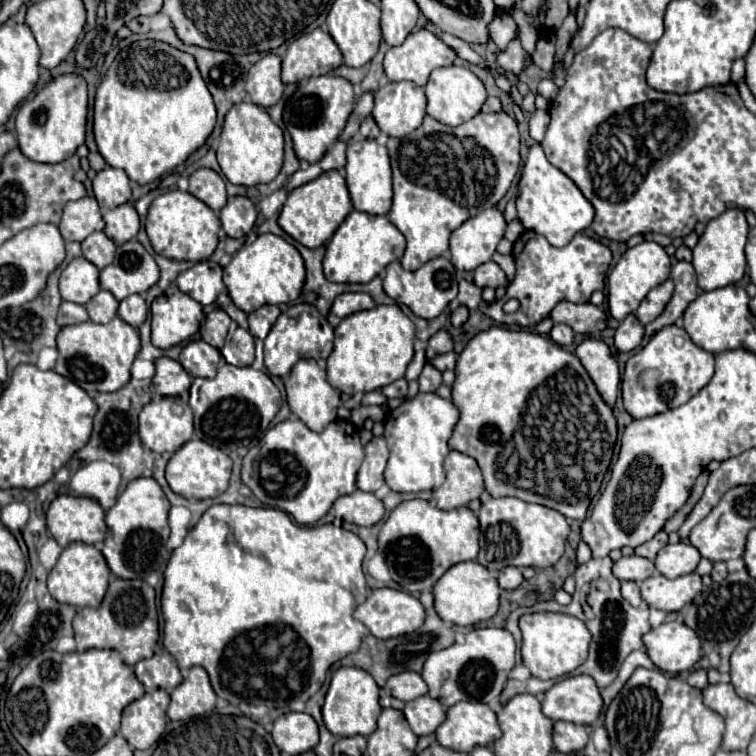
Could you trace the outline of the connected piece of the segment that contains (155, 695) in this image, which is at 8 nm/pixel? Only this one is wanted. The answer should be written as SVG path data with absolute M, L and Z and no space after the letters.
M163 689L145 693L123 709L121 735L133 749L149 749L165 731L165 711L169 695Z

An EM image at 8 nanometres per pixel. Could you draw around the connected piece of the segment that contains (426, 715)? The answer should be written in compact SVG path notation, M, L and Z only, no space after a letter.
M423 695L423 697L417 697L409 703L405 703L403 713L405 713L413 733L419 737L435 733L435 729L445 721L445 707L429 695Z

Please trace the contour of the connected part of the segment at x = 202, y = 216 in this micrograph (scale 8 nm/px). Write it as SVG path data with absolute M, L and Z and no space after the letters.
M179 189L167 191L159 195L147 213L145 231L149 235L149 241L155 249L155 253L177 259L177 261L205 261L211 257L211 253L217 247L217 235L221 231L219 217L213 209L209 209L203 201L193 197L191 193L183 193Z

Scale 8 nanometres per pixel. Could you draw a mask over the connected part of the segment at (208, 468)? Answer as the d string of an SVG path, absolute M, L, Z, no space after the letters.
M191 439L185 443L179 451L173 453L173 457L167 463L167 483L173 489L173 493L185 497L185 499L209 499L221 495L231 477L231 459L217 447L211 447L209 443L201 439Z

